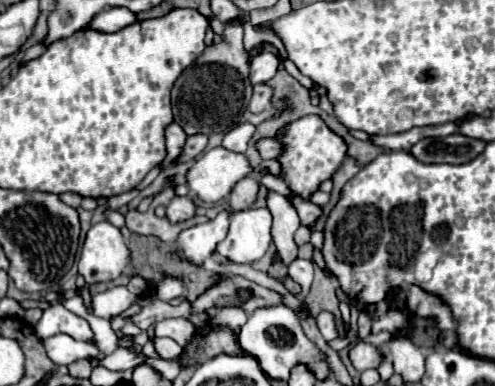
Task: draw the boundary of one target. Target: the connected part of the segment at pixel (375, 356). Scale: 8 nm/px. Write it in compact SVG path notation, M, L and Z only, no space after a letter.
M360 340L356 346L350 348L350 360L356 366L356 370L370 370L378 368L384 362L384 354L376 346Z

